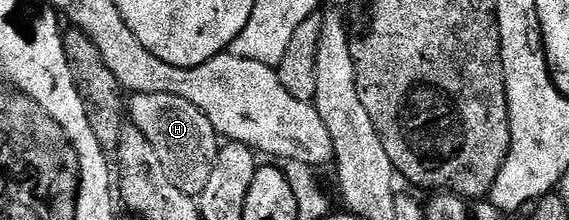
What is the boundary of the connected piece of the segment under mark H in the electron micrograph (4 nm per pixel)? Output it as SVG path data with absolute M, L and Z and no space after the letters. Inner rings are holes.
M139 93L128 101L127 116L131 124L142 132L143 137L155 150L155 158L164 176L183 192L191 197L200 197L202 190L207 186L207 180L211 177L213 163L216 161L219 149L219 137L211 122L191 102L174 94Z

